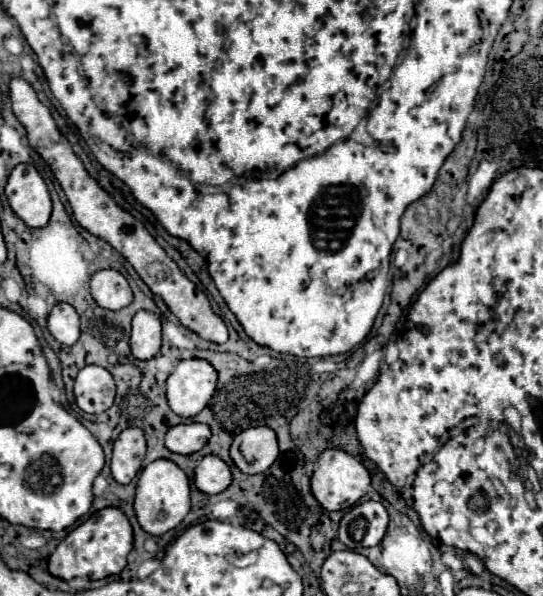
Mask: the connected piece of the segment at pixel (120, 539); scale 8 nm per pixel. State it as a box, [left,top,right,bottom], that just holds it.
[49,507,133,579]

